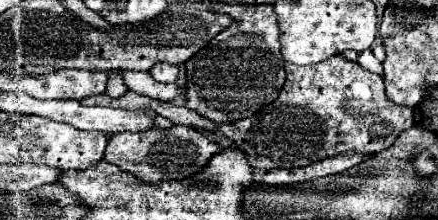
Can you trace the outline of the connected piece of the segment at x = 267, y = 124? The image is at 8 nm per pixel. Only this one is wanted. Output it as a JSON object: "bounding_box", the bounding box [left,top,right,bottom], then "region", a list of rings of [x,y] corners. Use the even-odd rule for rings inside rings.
{"bounding_box":[83,55,413,171],"region":[[[343,55],[329,57],[319,65],[285,65],[287,81],[279,93],[279,97],[267,105],[263,111],[255,113],[255,117],[247,117],[235,123],[215,125],[207,121],[199,113],[187,107],[177,107],[171,103],[163,103],[157,99],[149,99],[127,91],[125,95],[113,99],[107,93],[83,97],[83,105],[99,105],[99,107],[115,107],[115,109],[141,109],[151,107],[161,117],[191,125],[195,129],[217,131],[227,135],[235,147],[247,153],[253,167],[271,171],[275,167],[305,167],[317,163],[327,157],[343,155],[347,151],[357,151],[363,155],[373,155],[387,149],[399,133],[413,125],[413,109],[395,105],[387,99],[383,79],[375,73],[369,73],[355,61],[347,61]]]}

